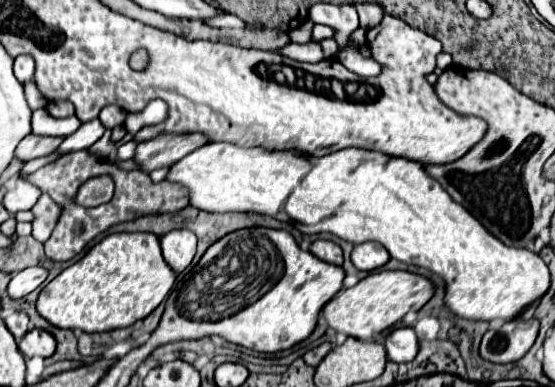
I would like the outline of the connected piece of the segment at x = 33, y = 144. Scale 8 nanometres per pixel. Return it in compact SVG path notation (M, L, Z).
M38 134L24 136L16 148L16 156L24 162L38 158L38 156L46 156L46 154L54 152L62 144L62 140L64 140L64 136L38 136Z

